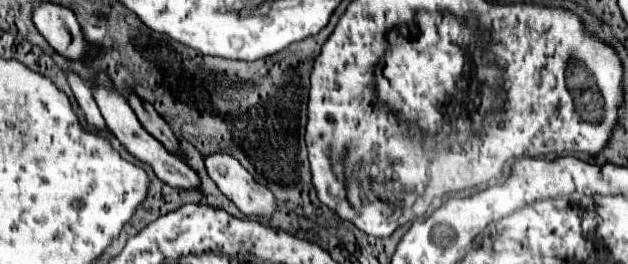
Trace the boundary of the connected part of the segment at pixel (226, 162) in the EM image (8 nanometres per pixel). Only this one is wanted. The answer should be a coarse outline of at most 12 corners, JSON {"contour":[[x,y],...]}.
{"contour":[[233,155],[205,167],[243,215],[267,217],[277,199]]}

